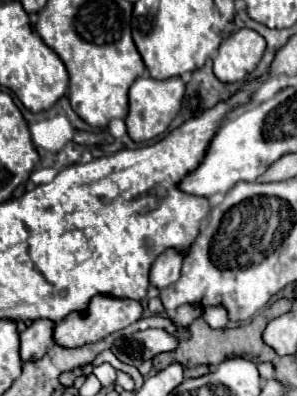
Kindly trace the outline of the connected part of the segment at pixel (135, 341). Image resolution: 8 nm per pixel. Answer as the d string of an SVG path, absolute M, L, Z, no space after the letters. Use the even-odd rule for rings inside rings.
M145 329L145 331L133 333L131 337L117 339L111 351L119 361L137 367L141 361L151 361L159 353L175 351L177 345L179 341L171 333L163 329Z

